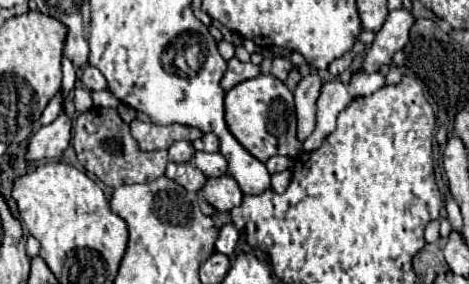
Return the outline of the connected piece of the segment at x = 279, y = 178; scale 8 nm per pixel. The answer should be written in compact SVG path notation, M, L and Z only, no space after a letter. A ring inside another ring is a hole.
M288 169L282 171L282 173L274 173L272 175L272 191L274 193L284 193L288 183L290 183L290 177L292 177L292 173Z

